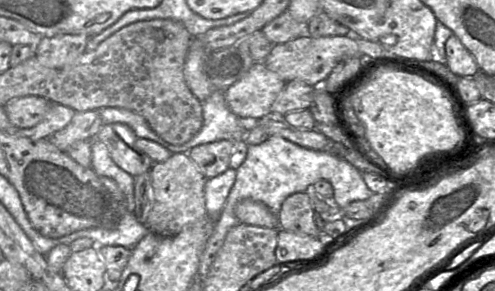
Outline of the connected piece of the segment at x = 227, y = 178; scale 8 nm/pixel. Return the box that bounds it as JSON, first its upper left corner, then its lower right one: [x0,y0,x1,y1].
[204,168,236,226]

